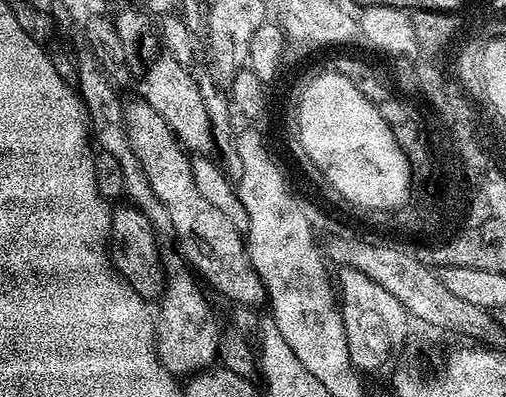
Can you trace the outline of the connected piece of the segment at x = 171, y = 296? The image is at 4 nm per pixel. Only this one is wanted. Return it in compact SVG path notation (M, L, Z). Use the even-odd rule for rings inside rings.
M178 250L164 251L162 258L163 269L167 271L167 286L163 289L161 303L158 305L159 312L157 308L155 355L172 376L190 378L216 363L221 325L206 294L199 289L200 281L184 260L183 253Z

